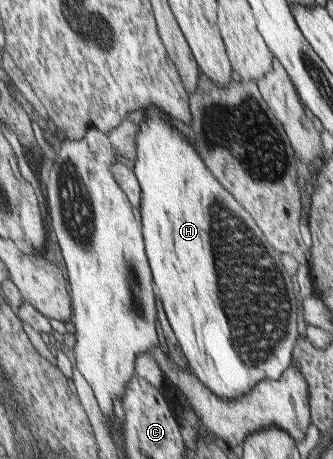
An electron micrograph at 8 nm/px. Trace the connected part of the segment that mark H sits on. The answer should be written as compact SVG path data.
M155 107L145 111L145 113L147 114L147 121L141 125L141 131L137 135L138 156L134 163L134 172L142 187L141 219L143 235L145 237L148 259L151 261L155 293L159 297L160 309L161 312L168 316L179 339L179 345L181 345L183 353L187 355L191 371L215 395L227 400L237 399L241 395L246 394L259 381L263 381L263 379L277 381L281 377L281 373L291 365L293 349L299 338L296 329L298 293L294 290L291 278L285 272L285 268L277 265L277 261L281 261L281 255L267 243L251 215L235 201L235 198L229 191L223 189L222 181L209 169L205 159L203 159L203 155L195 147L195 143L191 143L187 137L165 120L165 116L171 118L165 111Z

